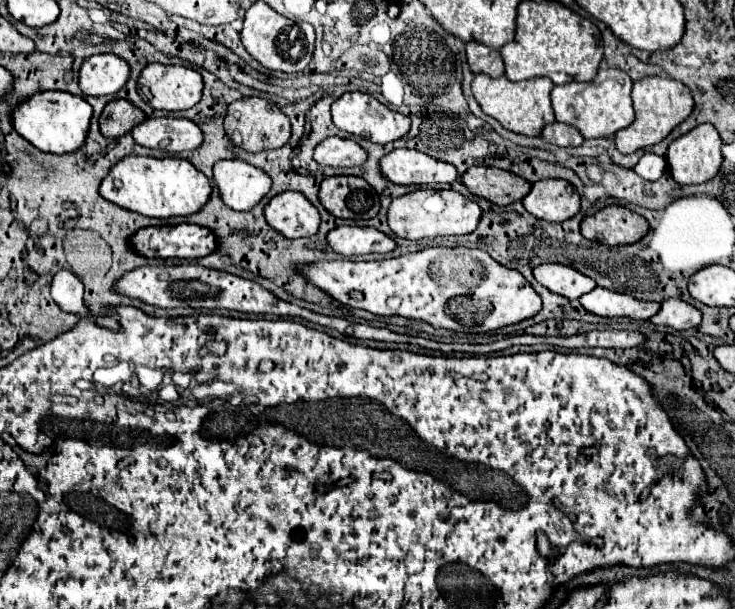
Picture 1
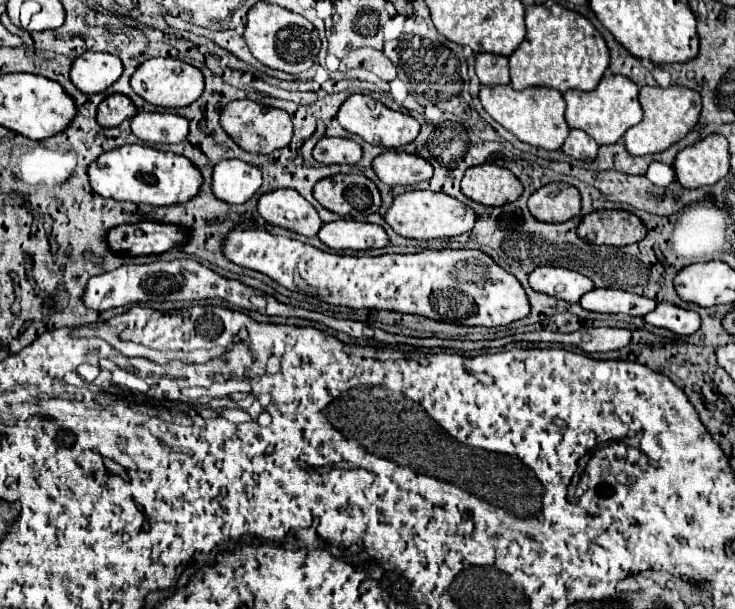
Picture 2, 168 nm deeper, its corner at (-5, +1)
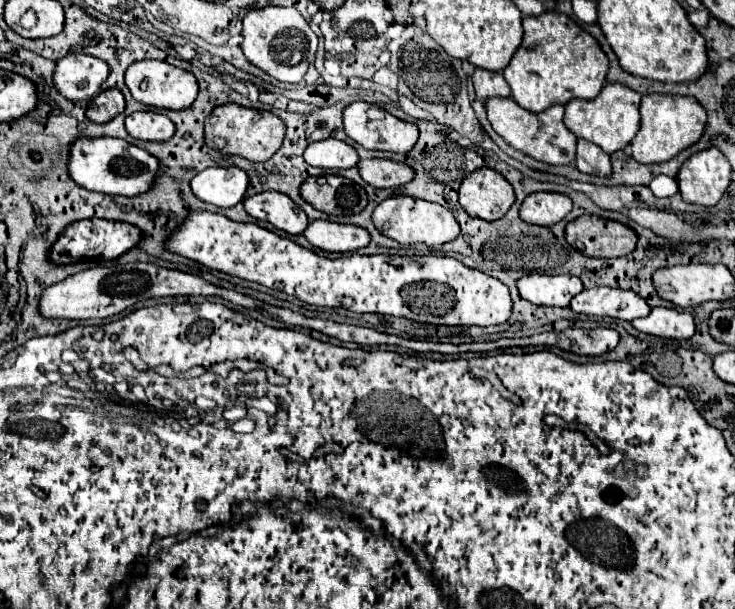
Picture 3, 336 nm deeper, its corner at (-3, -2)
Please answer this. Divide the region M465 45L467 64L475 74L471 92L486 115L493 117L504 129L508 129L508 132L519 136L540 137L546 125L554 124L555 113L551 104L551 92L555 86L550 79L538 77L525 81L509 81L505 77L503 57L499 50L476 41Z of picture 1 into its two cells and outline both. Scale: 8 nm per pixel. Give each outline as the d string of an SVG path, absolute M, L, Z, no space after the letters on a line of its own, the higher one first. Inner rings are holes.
M476 41L468 42L465 45L467 64L470 66L472 73L482 73L494 79L505 76L503 57L499 50L492 49Z
M479 73L475 74L471 83L471 92L482 111L498 121L504 129L508 129L508 132L519 136L540 137L546 125L555 122L551 104L551 92L554 87L554 83L547 77L514 82L505 76L494 79Z

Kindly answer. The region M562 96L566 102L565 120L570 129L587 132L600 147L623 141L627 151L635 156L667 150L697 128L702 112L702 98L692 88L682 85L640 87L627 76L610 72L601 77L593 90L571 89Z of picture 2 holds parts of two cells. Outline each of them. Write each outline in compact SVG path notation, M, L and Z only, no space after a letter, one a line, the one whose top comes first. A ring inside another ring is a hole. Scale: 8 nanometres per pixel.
M607 72L601 77L599 85L591 91L571 89L562 94L566 102L565 120L570 129L587 132L600 147L615 144L622 141L625 132L639 124L643 118L639 91L640 86L627 76Z
M645 85L640 87L638 99L643 118L639 124L629 128L622 139L630 154L644 156L662 152L682 140L690 130L697 128L698 118L702 112L702 98L692 88L682 85L671 85L668 88Z

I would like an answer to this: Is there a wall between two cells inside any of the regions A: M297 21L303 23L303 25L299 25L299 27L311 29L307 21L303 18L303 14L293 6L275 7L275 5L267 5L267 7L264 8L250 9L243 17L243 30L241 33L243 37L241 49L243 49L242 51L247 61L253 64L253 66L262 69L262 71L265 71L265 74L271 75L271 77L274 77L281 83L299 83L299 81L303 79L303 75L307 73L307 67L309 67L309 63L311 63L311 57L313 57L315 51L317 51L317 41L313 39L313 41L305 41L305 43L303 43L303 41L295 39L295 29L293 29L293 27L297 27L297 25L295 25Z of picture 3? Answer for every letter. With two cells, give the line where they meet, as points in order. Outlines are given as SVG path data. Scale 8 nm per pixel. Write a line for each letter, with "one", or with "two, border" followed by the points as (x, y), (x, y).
A: one

